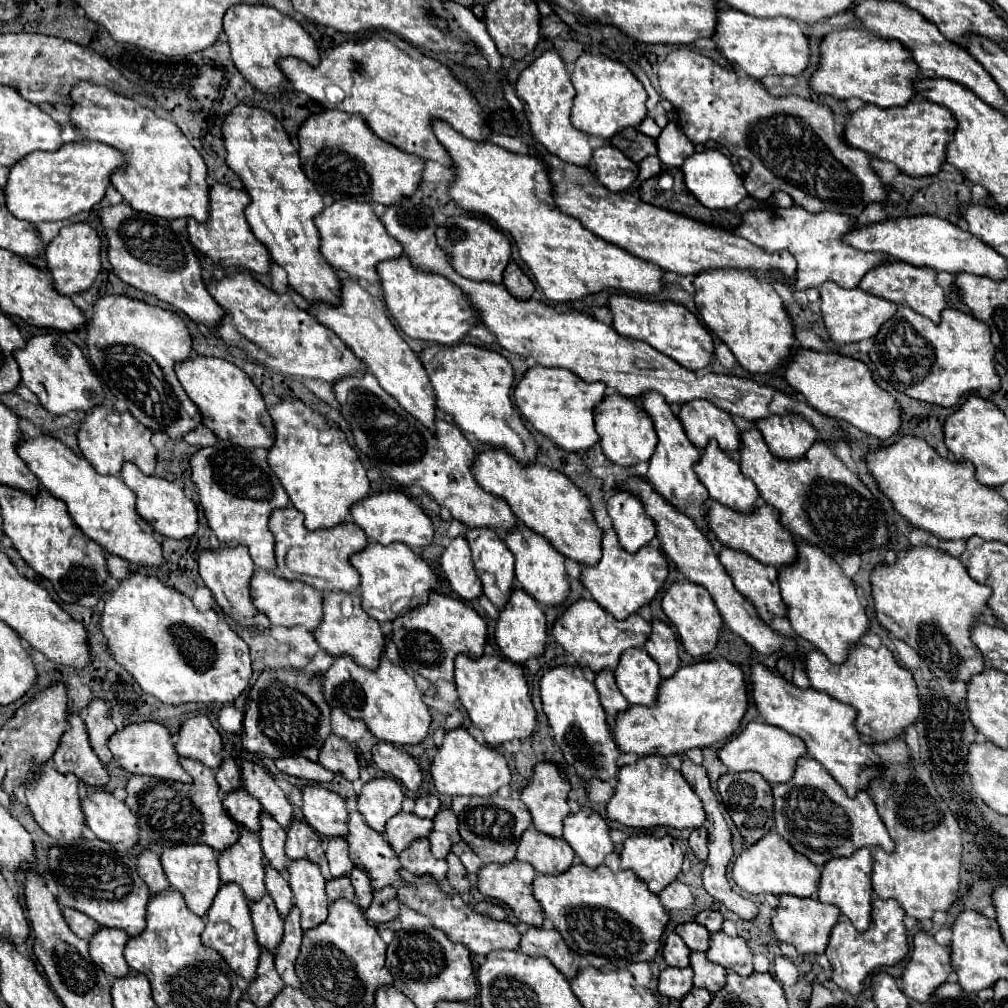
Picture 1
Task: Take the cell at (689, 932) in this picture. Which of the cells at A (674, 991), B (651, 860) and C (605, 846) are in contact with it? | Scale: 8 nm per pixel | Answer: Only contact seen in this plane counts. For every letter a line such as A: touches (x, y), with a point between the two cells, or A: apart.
A: apart
B: apart
C: apart

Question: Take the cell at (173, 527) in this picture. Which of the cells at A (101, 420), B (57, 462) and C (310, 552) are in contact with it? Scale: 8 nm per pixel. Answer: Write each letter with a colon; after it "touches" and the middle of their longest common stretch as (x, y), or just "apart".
A: touches (136, 467)
B: touches (135, 503)
C: apart

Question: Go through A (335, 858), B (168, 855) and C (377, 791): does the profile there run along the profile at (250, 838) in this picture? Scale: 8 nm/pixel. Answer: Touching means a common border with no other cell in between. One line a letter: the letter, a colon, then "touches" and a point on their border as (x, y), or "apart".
A: apart
B: touches (218, 868)
C: apart

